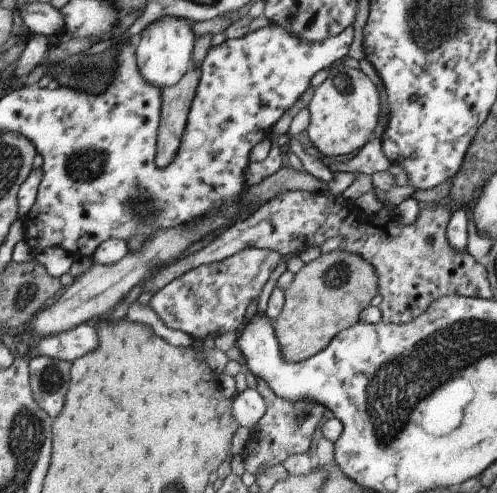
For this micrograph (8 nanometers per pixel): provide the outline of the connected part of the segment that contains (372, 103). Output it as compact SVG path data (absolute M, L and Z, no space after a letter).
M339 62L327 68L329 74L323 83L315 88L307 104L309 123L307 136L314 151L331 158L347 158L369 140L377 123L379 95L373 82L360 70L341 66Z

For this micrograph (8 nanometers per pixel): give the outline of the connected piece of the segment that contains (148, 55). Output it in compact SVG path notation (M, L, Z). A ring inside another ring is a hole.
M165 15L150 22L135 39L135 56L138 71L149 84L161 87L175 84L191 66L194 34L191 23L183 17Z

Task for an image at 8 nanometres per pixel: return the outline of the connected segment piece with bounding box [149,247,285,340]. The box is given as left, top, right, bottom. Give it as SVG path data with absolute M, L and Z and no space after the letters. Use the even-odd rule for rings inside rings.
M249 247L223 260L199 265L172 278L157 289L149 306L171 330L181 330L193 339L207 334L236 331L245 318L247 303L257 297L269 274L285 258L267 249Z

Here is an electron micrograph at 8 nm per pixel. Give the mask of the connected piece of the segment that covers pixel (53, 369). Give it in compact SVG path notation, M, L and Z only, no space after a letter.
M47 357L28 358L30 393L35 404L55 418L63 404L63 394L69 382L67 361Z

